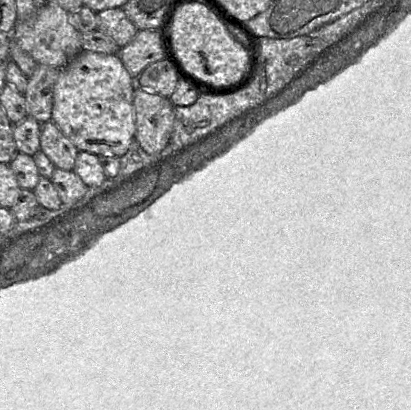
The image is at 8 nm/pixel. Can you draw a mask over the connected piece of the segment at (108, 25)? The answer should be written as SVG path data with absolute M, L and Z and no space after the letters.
M121 7L102 10L98 14L98 29L110 36L121 49L129 44L139 29Z

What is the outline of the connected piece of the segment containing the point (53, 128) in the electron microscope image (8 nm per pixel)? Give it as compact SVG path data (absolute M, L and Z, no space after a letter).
M53 122L41 124L40 150L56 168L73 170L79 150Z

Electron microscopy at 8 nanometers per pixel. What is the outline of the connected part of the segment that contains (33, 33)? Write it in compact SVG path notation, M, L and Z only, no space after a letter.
M55 2L47 3L34 15L16 22L11 38L38 63L64 68L82 51L82 33L70 21L70 13Z

